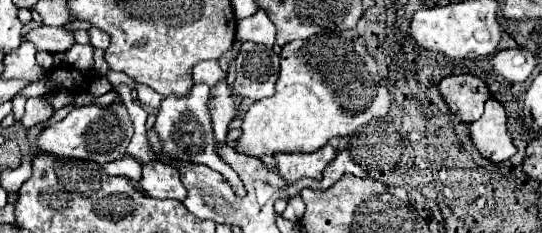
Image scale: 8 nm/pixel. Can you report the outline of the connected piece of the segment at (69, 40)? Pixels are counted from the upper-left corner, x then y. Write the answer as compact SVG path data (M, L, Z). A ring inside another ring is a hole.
M39 26L35 30L31 30L25 40L31 40L37 50L45 50L45 52L67 52L73 44L73 30L67 28L49 28L49 26Z

